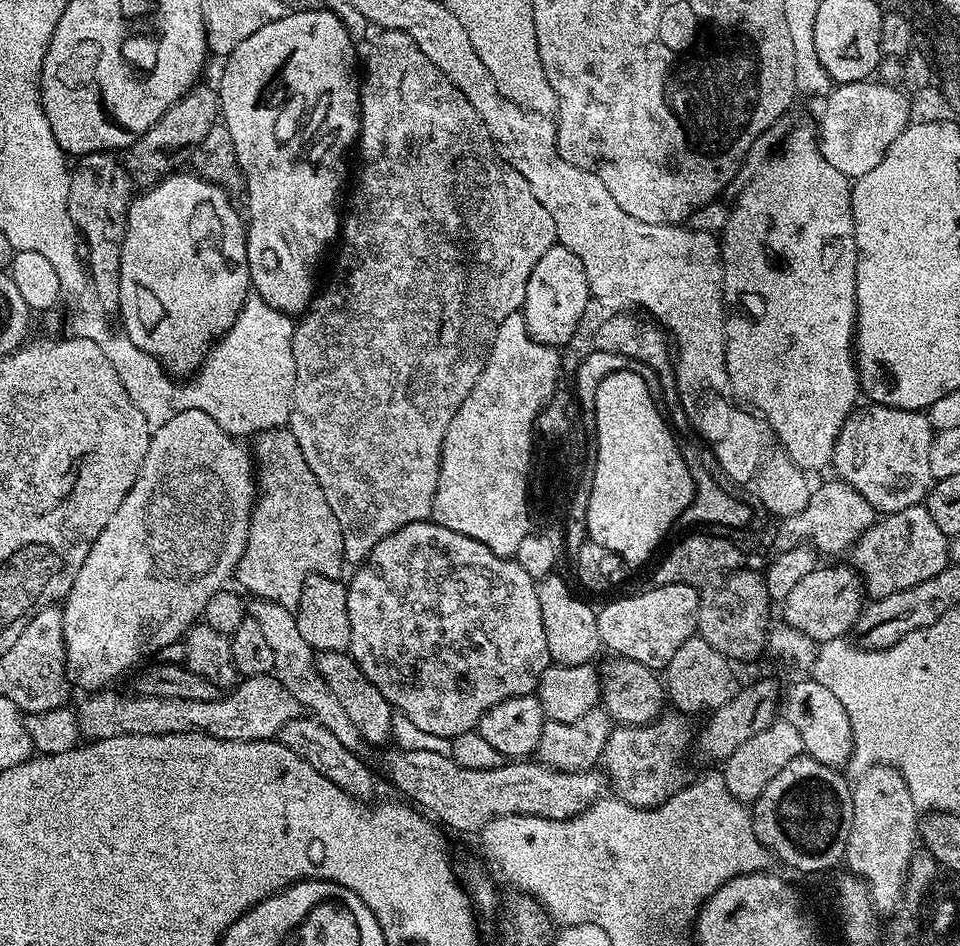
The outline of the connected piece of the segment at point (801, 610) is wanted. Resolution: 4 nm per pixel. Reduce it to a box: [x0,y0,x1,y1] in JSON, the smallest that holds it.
[782,563,866,642]

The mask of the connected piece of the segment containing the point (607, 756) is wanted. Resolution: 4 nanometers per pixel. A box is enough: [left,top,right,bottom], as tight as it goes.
[599,710,694,808]

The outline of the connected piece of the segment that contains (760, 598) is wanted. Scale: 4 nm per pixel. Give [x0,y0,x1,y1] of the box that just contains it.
[696,566,774,661]

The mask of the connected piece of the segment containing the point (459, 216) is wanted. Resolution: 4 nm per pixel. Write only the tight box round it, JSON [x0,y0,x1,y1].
[288,30,557,566]

